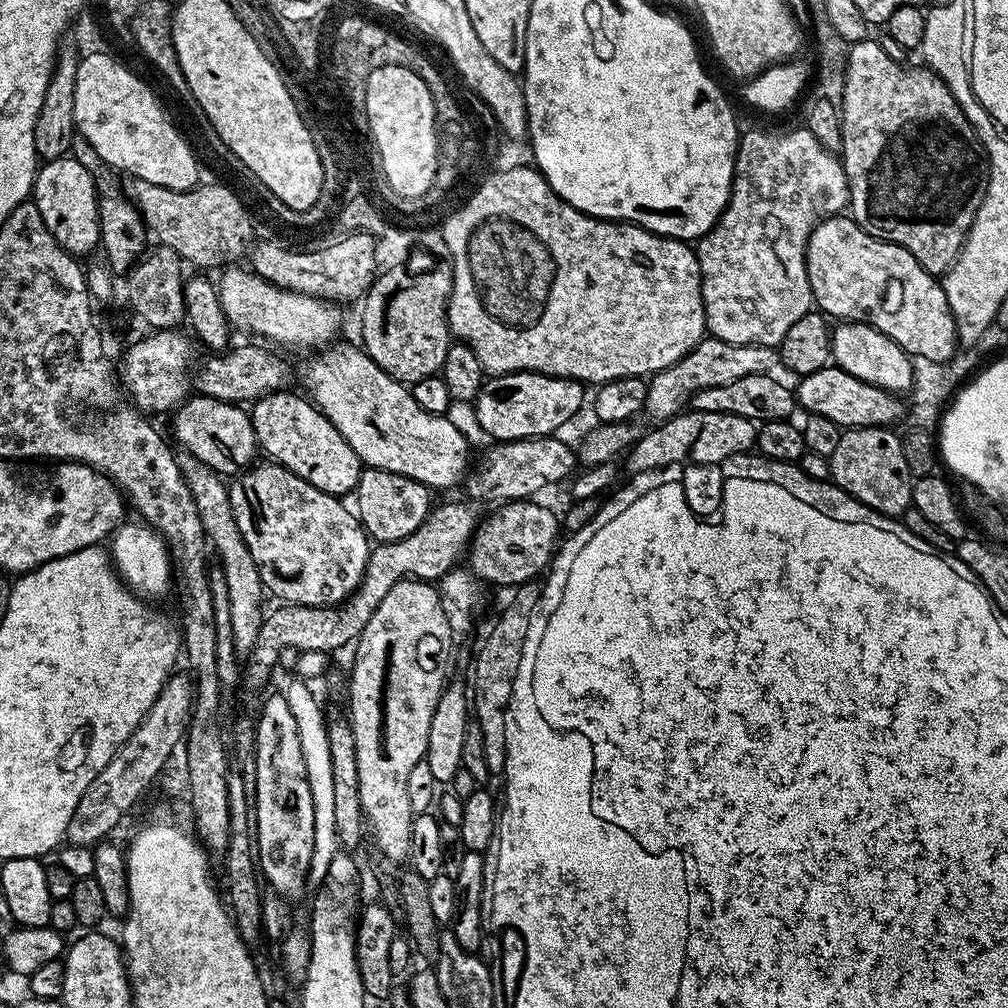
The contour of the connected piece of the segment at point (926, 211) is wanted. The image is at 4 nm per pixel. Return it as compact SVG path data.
M869 38L851 45L848 48L848 62L844 66L844 79L842 87L844 93L838 96L840 109L840 130L844 133L844 147L842 149L842 163L844 173L848 179L848 203L850 205L851 219L866 234L870 234L876 240L889 240L891 244L902 246L926 269L933 274L943 274L951 268L954 261L960 257L960 250L964 247L964 239L976 217L976 212L982 206L982 198L988 189L988 153L984 150L984 143L976 135L972 123L964 116L964 112L958 106L954 94L946 86L941 76L937 76L931 68L903 68L886 49L880 44L875 44L875 39Z

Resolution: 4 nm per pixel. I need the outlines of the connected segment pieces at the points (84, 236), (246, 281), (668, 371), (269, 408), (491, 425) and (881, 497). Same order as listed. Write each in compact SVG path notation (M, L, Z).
M71 154L56 160L46 160L39 165L36 182L32 185L31 195L46 222L46 230L54 234L56 241L72 256L84 255L100 243L100 209L98 193L92 175Z
M228 266L224 270L224 277L218 280L220 305L233 329L241 328L244 332L265 336L276 344L289 344L292 348L312 348L311 350L331 345L337 339L340 312L335 303L296 292L296 300L288 304L290 289L269 284L251 270L243 272L240 266Z
M705 338L681 360L674 362L669 368L663 368L647 381L648 393L643 415L649 416L652 422L673 419L691 401L693 393L699 388L726 386L747 376L769 376L774 378L774 382L787 388L792 388L794 384L794 373L780 361L780 353L775 347L766 344L731 344L715 338Z
M295 391L269 392L251 405L250 415L256 431L256 442L269 452L271 459L290 469L298 478L318 486L318 490L331 496L347 497L360 480L362 462L358 454L338 434L338 430L324 417L311 399L295 396Z
M505 372L496 374L491 378L485 379L484 385L480 387L480 392L475 398L476 420L480 423L481 430L486 435L493 436L491 439L496 442L551 436L559 433L559 428L583 404L585 407L586 396L584 400L584 388L585 385L581 381L558 376L546 376L543 372Z
M873 426L871 428L850 428L841 431L838 438L838 447L835 448L834 454L828 457L828 474L831 483L836 487L841 488L846 494L850 494L858 502L862 502L866 507L872 508L875 512L880 512L884 516L891 516L893 518L903 517L908 508L912 507L912 486L914 483L914 477L910 466L906 466L906 454L902 454L902 442L900 436L897 433L892 433L893 429L888 426Z

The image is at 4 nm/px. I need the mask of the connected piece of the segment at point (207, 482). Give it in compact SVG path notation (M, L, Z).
M183 450L176 452L176 461L180 467L182 478L194 498L194 506L198 506L198 514L202 518L205 537L210 541L214 552L216 548L217 554L220 555L218 564L225 572L226 587L230 598L230 618L237 649L241 653L248 654L255 646L259 628L266 615L266 608L263 608L266 589L260 577L260 567L254 562L254 558L238 530L238 522L235 521L234 510L228 497L229 485L220 481L223 480L221 473L206 466L194 454Z

